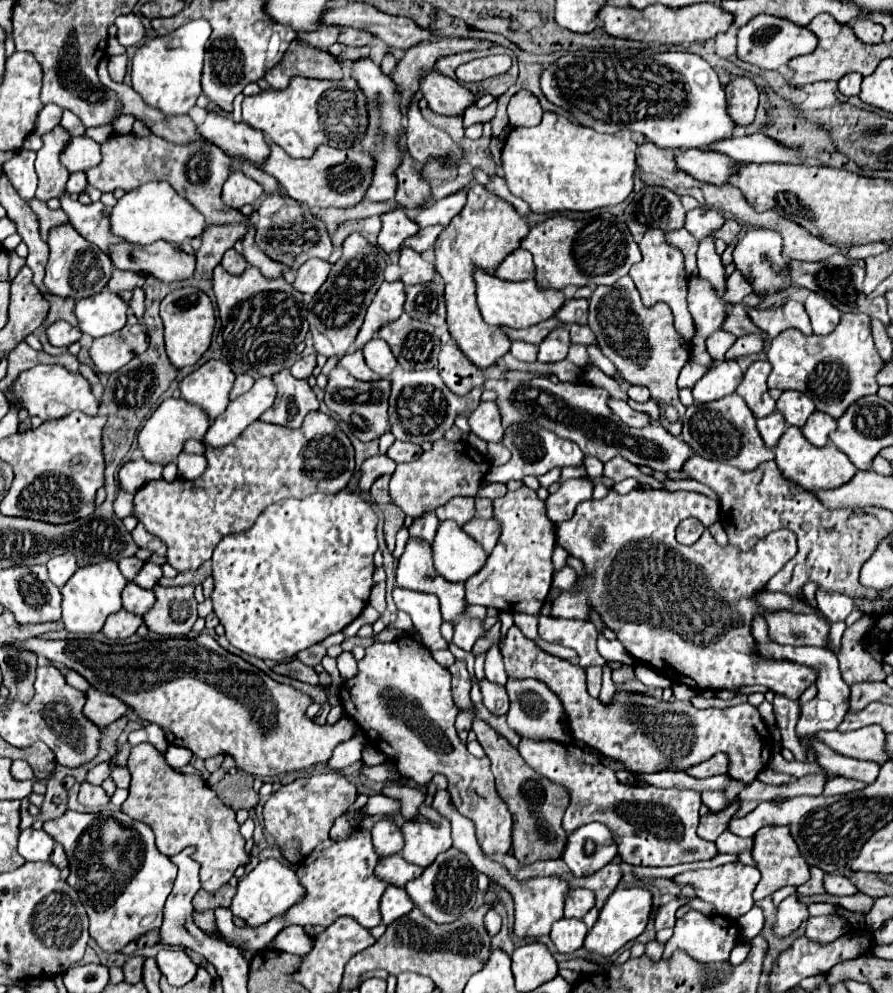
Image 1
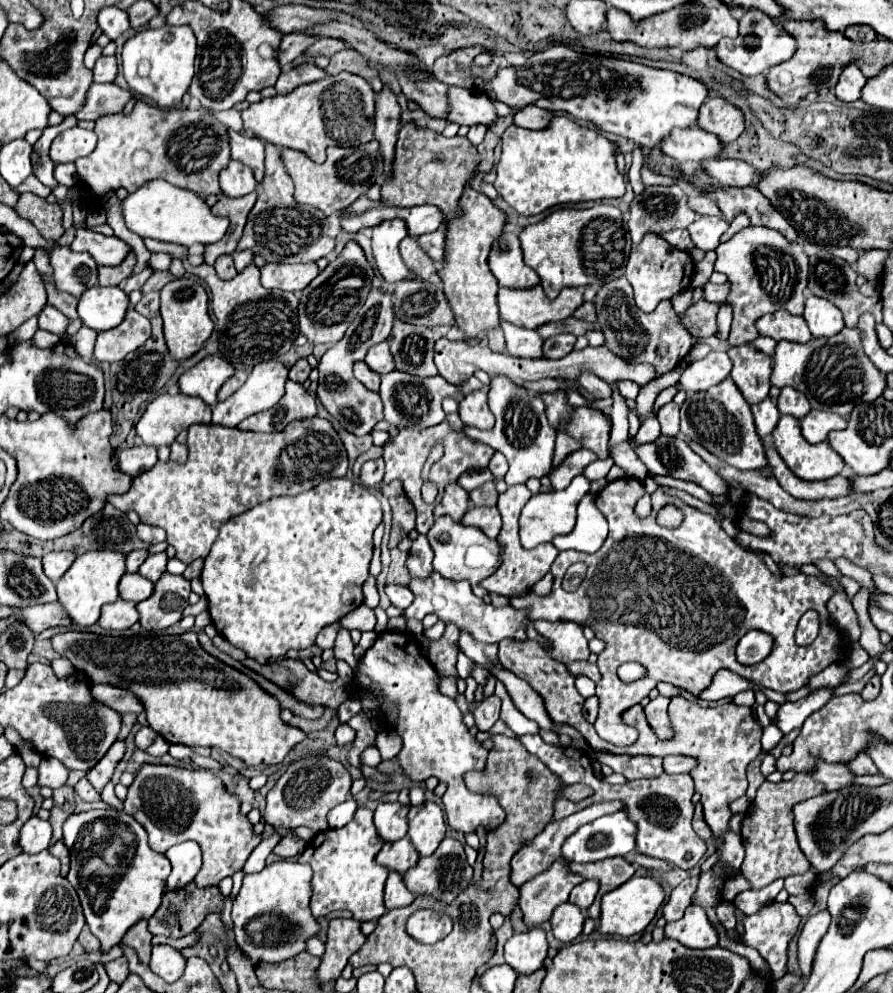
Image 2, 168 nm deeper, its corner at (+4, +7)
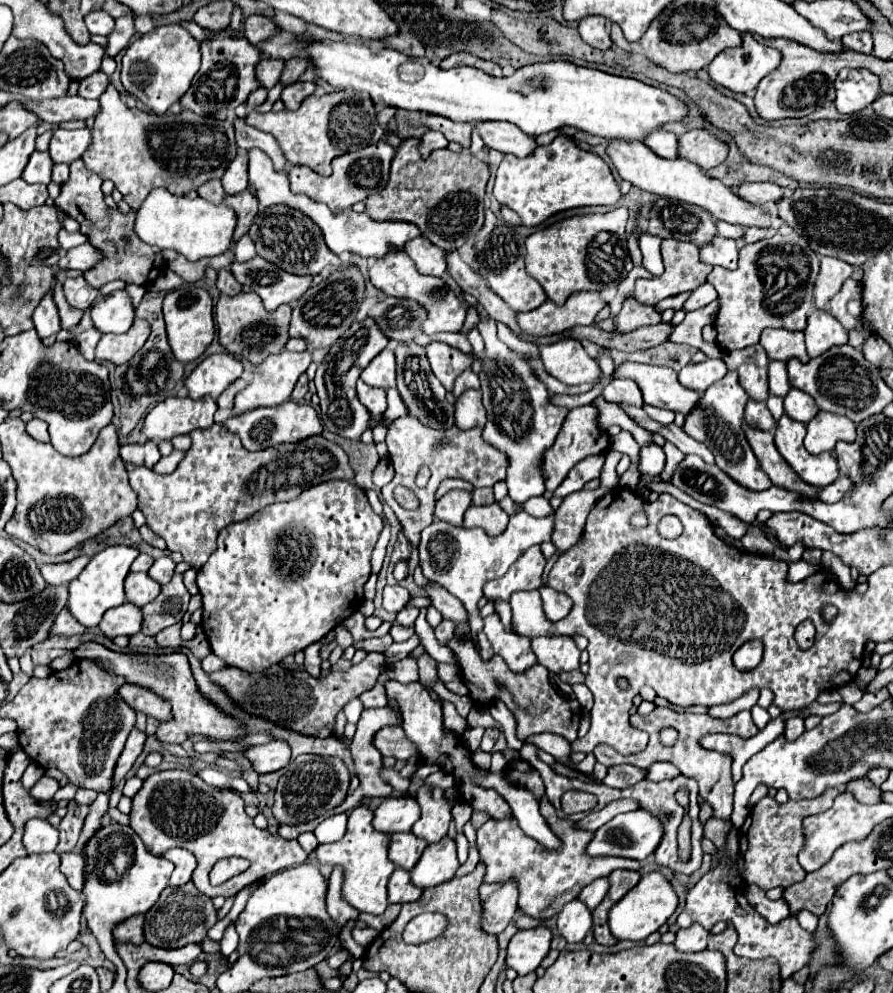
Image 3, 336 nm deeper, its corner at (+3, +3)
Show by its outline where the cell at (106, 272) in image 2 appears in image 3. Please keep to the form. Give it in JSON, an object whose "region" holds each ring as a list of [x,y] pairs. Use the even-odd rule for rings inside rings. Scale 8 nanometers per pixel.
{"region":[[[81,159],[71,163],[71,177],[61,187],[61,195],[55,199],[55,205],[61,207],[69,217],[79,221],[81,233],[89,235],[89,241],[105,253],[105,259],[99,265],[83,273],[89,285],[93,285],[95,289],[101,289],[105,283],[115,279],[123,279],[125,283],[147,285],[163,273],[165,261],[161,257],[161,251],[145,245],[133,231],[133,217],[136,217],[136,212],[131,210],[129,215],[123,215],[120,211],[109,209],[103,201],[101,179],[95,173],[89,173]]]}

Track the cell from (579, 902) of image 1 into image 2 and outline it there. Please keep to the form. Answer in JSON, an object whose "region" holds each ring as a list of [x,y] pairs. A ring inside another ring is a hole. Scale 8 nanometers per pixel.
{"region":[[[586,879],[586,881],[582,881],[580,885],[576,885],[574,889],[572,889],[572,893],[570,893],[570,901],[574,903],[574,905],[578,905],[582,911],[586,911],[590,905],[592,905],[592,901],[594,901],[594,897],[596,897],[596,893],[598,893],[598,881],[596,879]]]}

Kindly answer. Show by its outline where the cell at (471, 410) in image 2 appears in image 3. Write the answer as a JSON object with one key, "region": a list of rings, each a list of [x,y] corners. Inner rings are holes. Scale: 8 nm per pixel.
{"region":[[[469,389],[455,403],[455,425],[459,429],[483,429],[487,423],[487,411],[481,403],[481,391]]]}

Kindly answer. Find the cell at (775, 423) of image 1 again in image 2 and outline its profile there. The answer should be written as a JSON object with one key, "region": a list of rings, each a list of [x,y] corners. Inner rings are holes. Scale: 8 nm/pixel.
{"region":[[[764,399],[762,403],[758,405],[752,405],[752,413],[754,413],[754,425],[756,425],[756,433],[764,439],[768,437],[778,419],[780,419],[780,413],[778,413],[778,407],[772,403],[772,399]]]}

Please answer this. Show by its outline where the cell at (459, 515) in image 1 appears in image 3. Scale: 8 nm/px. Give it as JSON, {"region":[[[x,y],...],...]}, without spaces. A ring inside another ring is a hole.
{"region":[[[449,491],[445,493],[437,505],[435,505],[435,517],[439,521],[451,523],[451,525],[461,525],[463,515],[471,505],[471,493],[469,491]]]}

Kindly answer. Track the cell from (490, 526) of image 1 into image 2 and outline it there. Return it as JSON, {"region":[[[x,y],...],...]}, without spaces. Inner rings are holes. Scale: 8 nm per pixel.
{"region":[[[470,507],[462,517],[462,523],[480,527],[490,539],[496,539],[502,527],[502,519],[496,507]]]}

